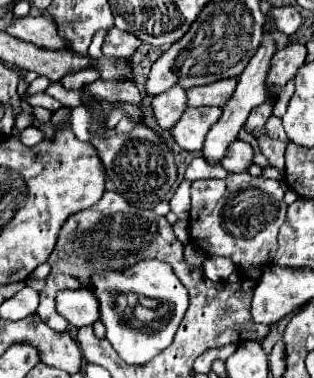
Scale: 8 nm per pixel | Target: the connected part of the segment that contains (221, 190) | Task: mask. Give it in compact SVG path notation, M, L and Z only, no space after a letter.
M248 171L228 173L226 179L192 181L192 209L190 209L190 241L206 255L222 255L234 261L240 271L250 267L266 267L272 263L272 255L278 249L278 231L286 221L284 189L278 179L252 177Z

